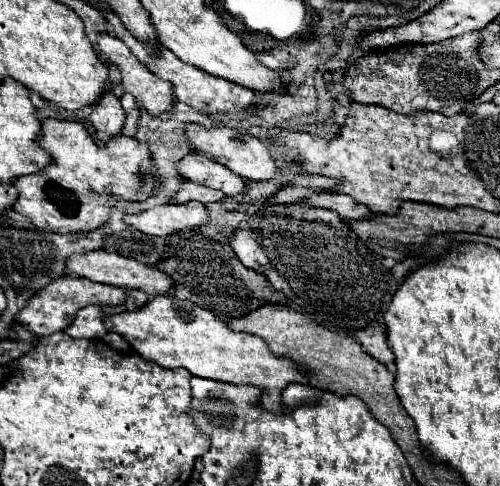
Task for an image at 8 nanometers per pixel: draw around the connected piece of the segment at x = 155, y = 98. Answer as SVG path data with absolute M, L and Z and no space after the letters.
M100 32L98 46L102 56L120 70L124 92L130 92L136 102L142 104L142 108L154 116L172 108L172 84L160 80L148 68L144 68L144 64L126 48L122 40L118 40L114 34Z

